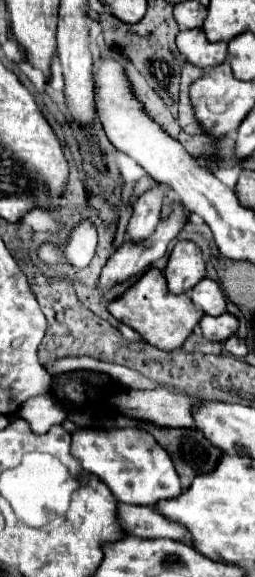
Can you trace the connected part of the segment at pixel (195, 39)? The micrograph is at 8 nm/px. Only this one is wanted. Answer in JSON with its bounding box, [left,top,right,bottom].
[177,29,227,69]

